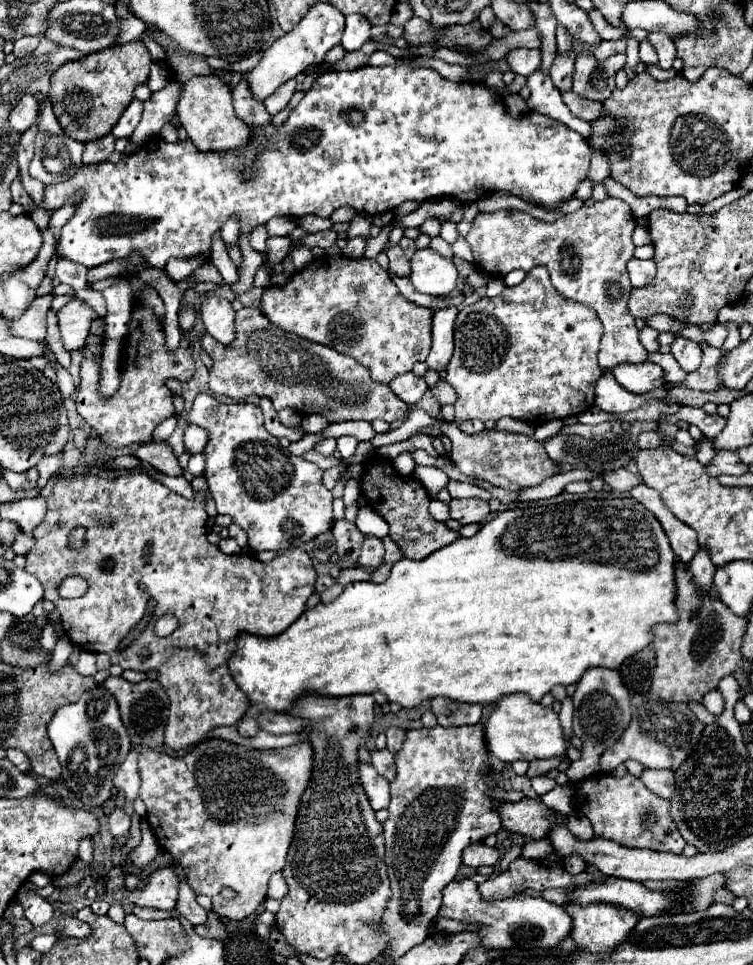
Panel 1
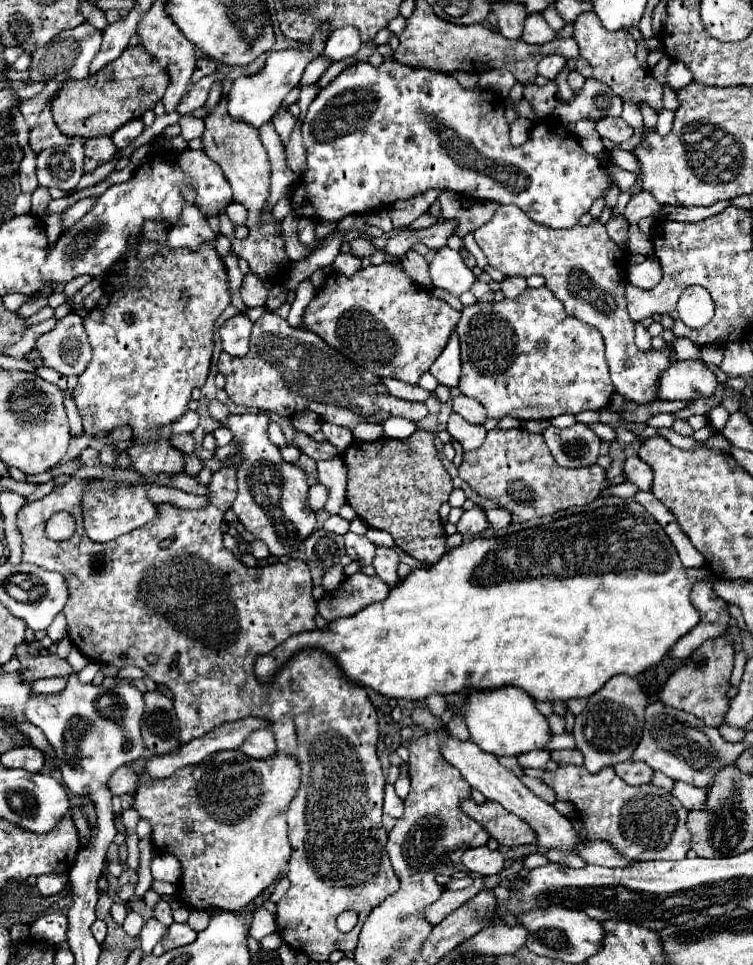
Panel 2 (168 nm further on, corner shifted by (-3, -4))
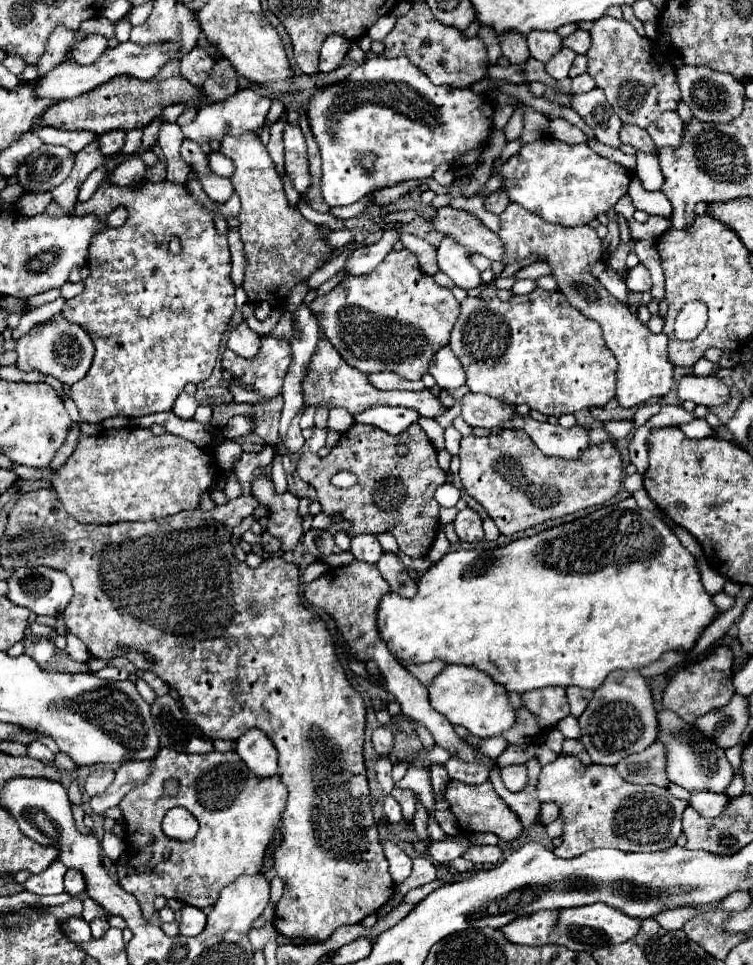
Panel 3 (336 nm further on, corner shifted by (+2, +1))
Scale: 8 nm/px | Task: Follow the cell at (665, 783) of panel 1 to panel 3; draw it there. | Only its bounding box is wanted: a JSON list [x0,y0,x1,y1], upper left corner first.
[690,791,728,817]

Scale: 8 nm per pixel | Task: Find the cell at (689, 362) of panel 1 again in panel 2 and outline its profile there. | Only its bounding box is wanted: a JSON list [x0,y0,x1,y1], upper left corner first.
[659,362,717,400]

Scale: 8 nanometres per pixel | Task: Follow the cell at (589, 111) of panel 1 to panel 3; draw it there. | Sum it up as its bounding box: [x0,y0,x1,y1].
[620,123,658,153]

